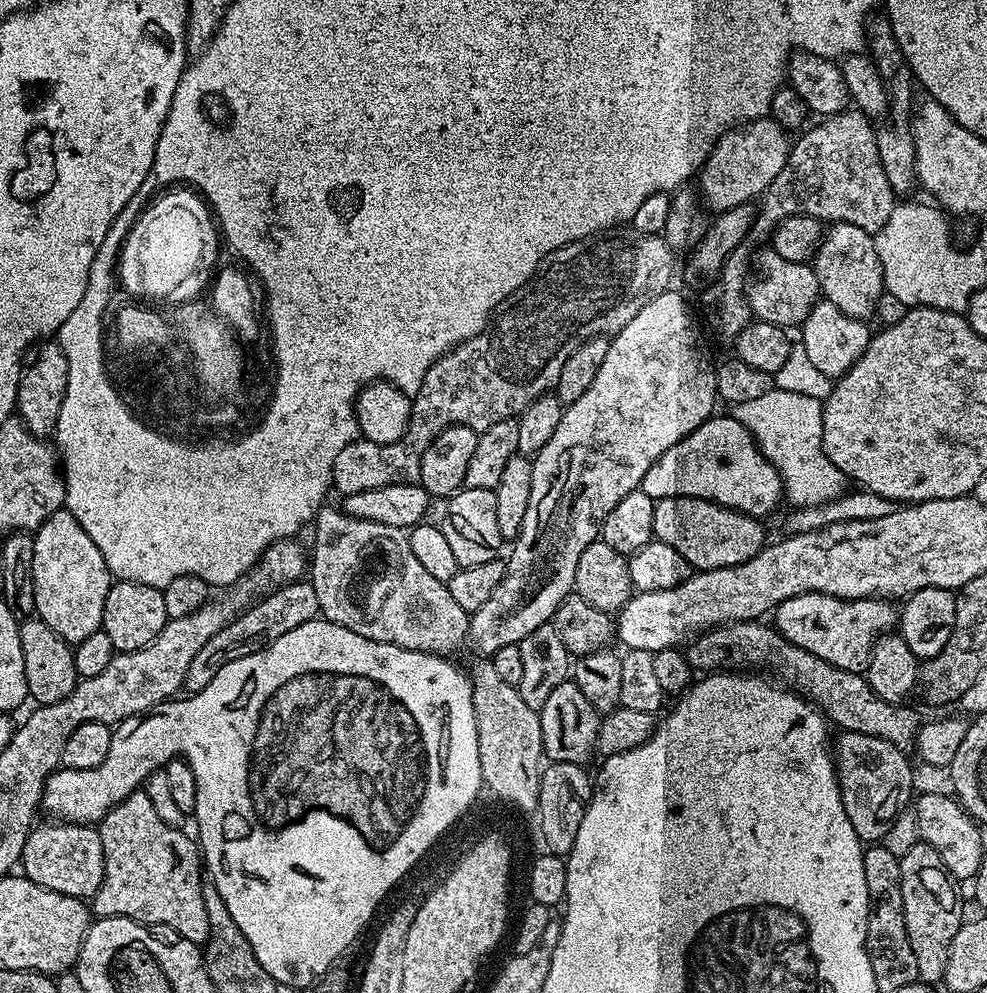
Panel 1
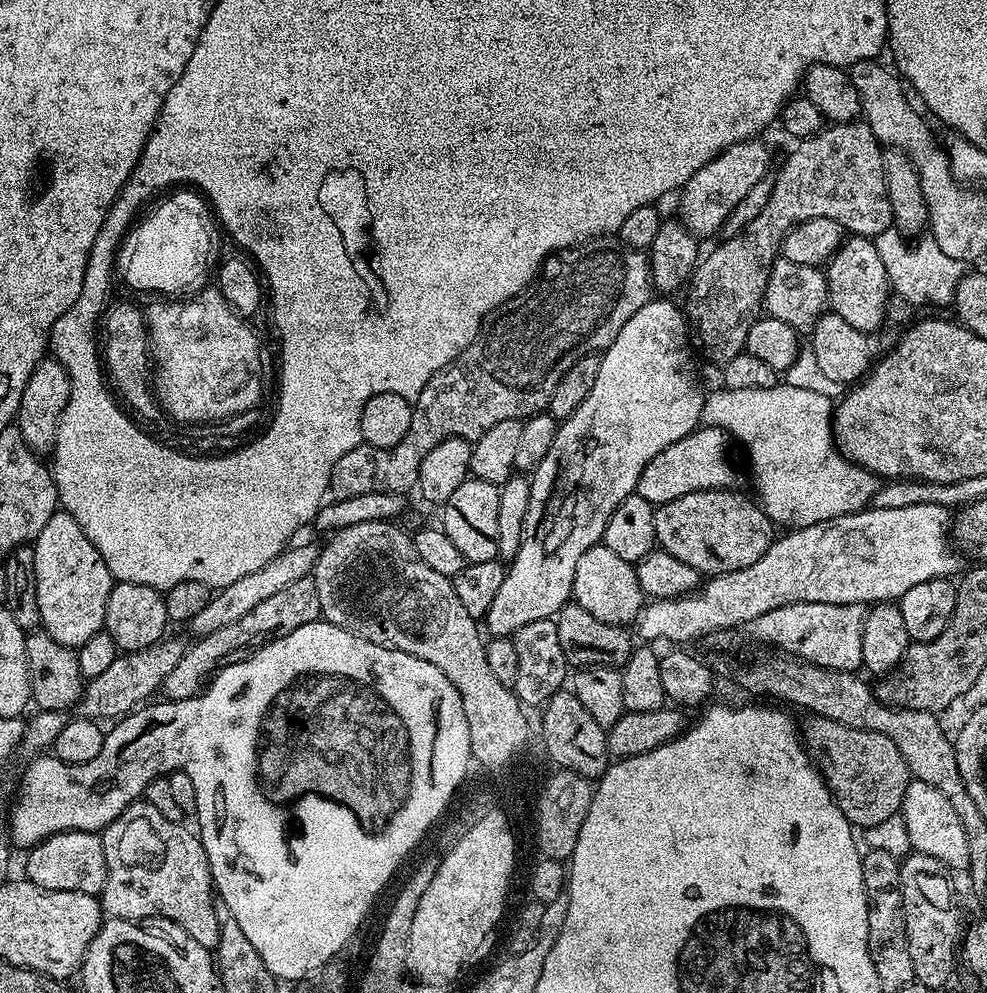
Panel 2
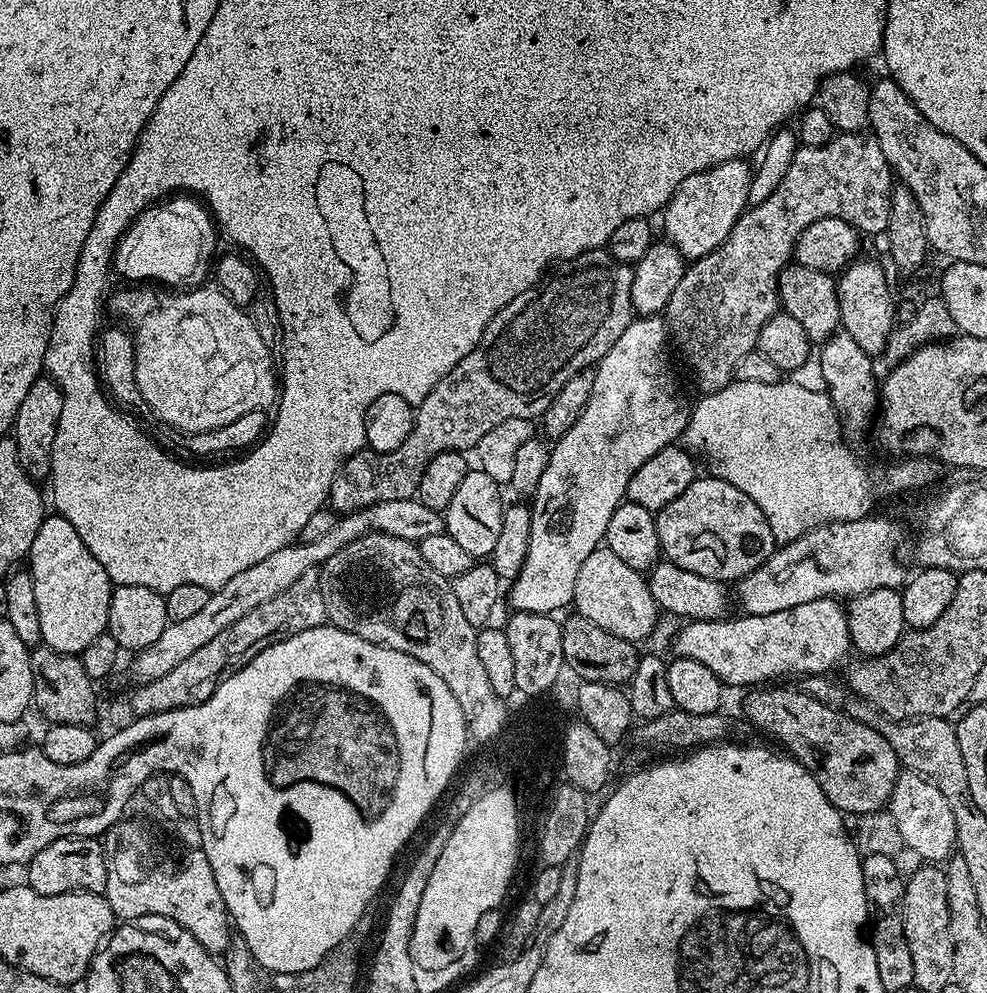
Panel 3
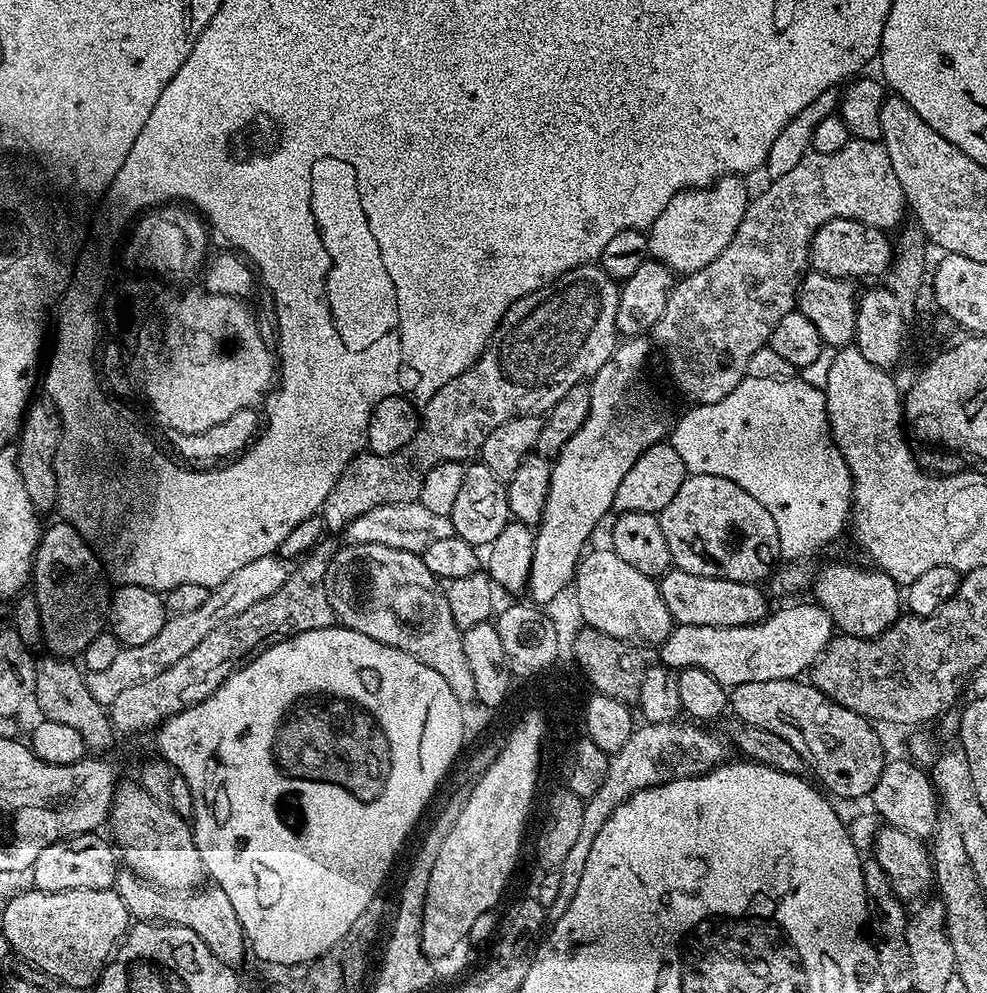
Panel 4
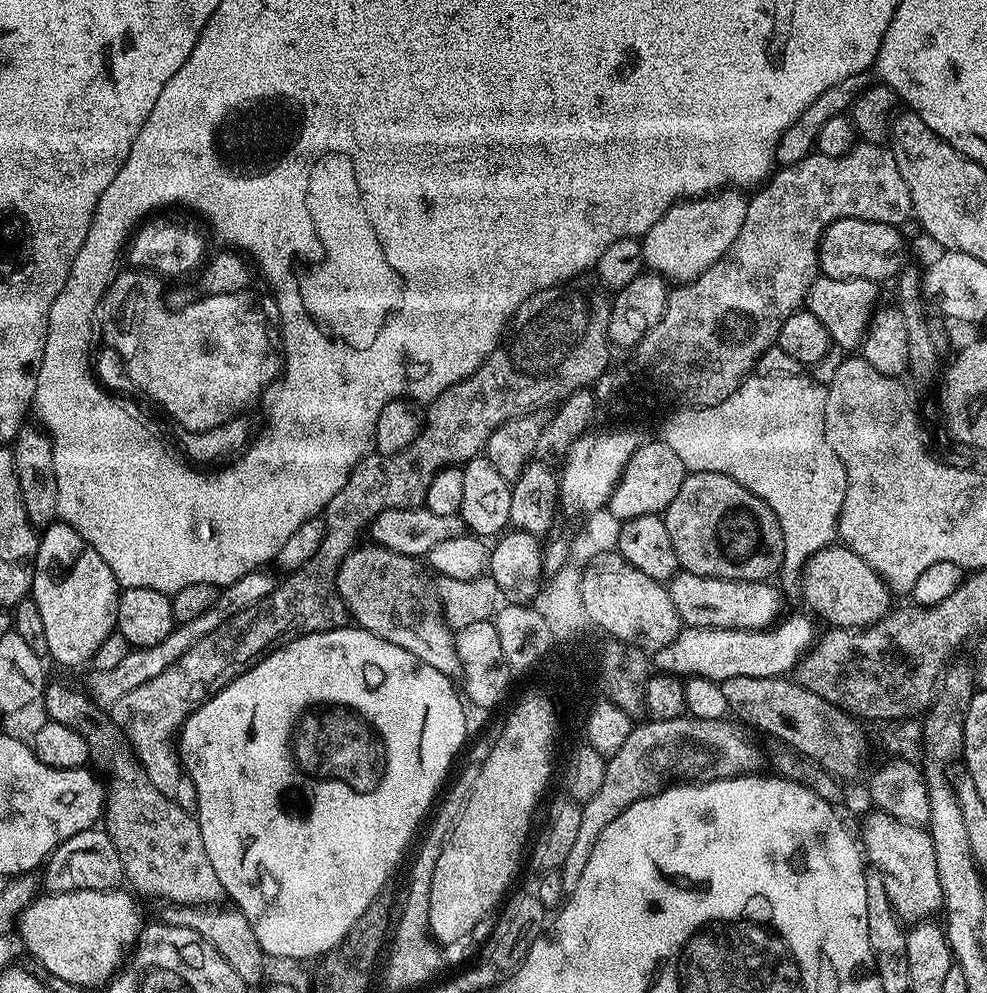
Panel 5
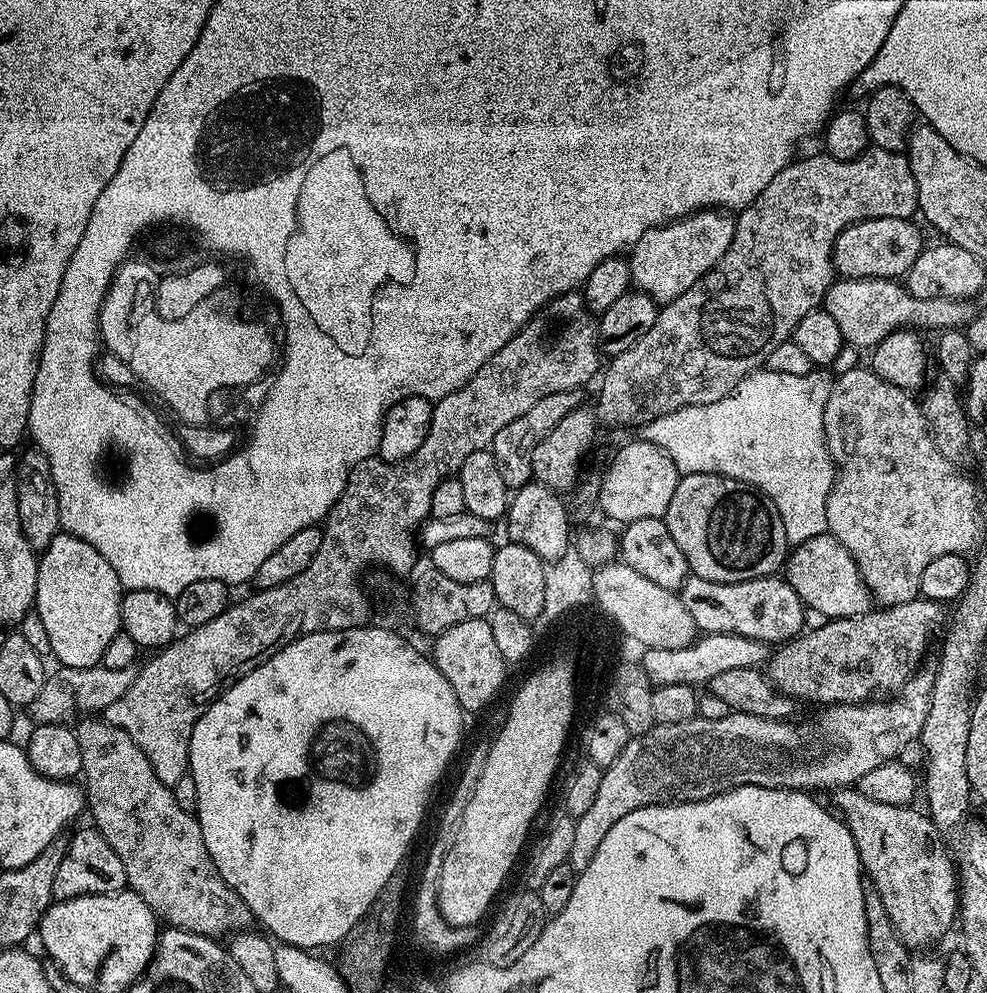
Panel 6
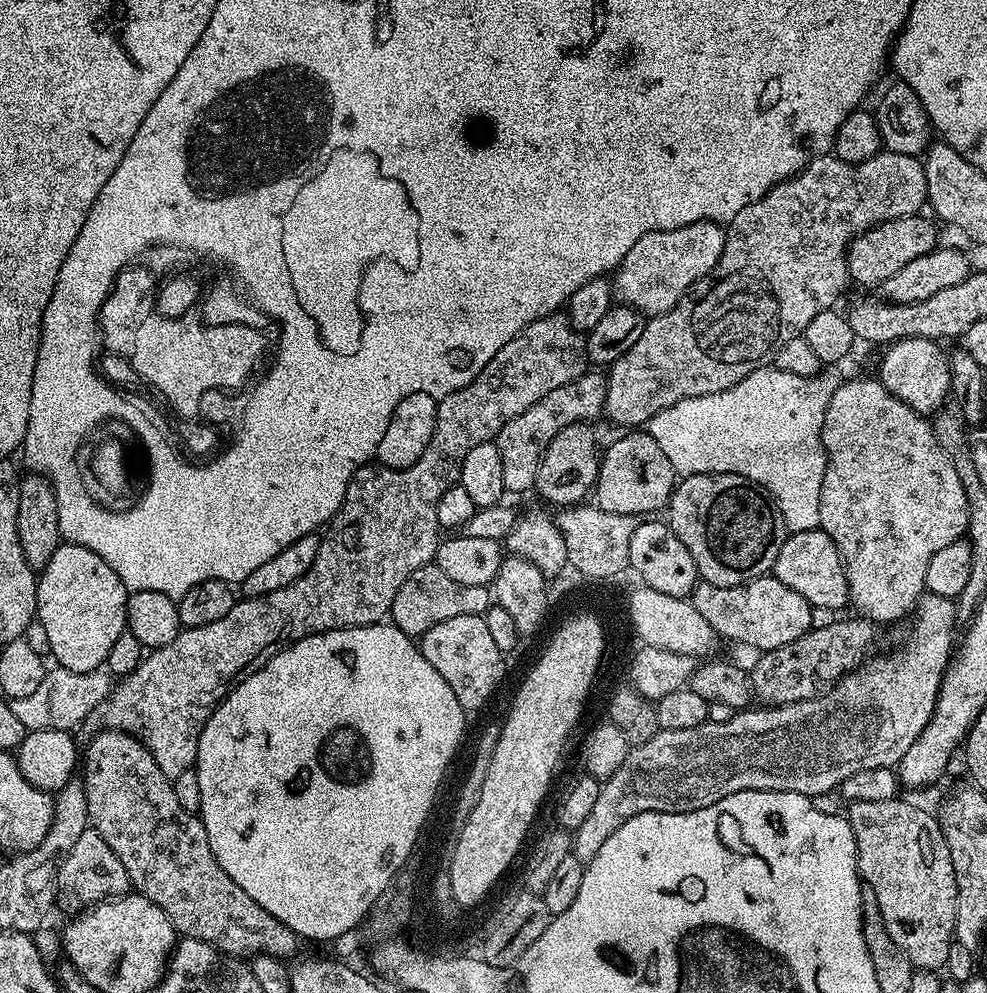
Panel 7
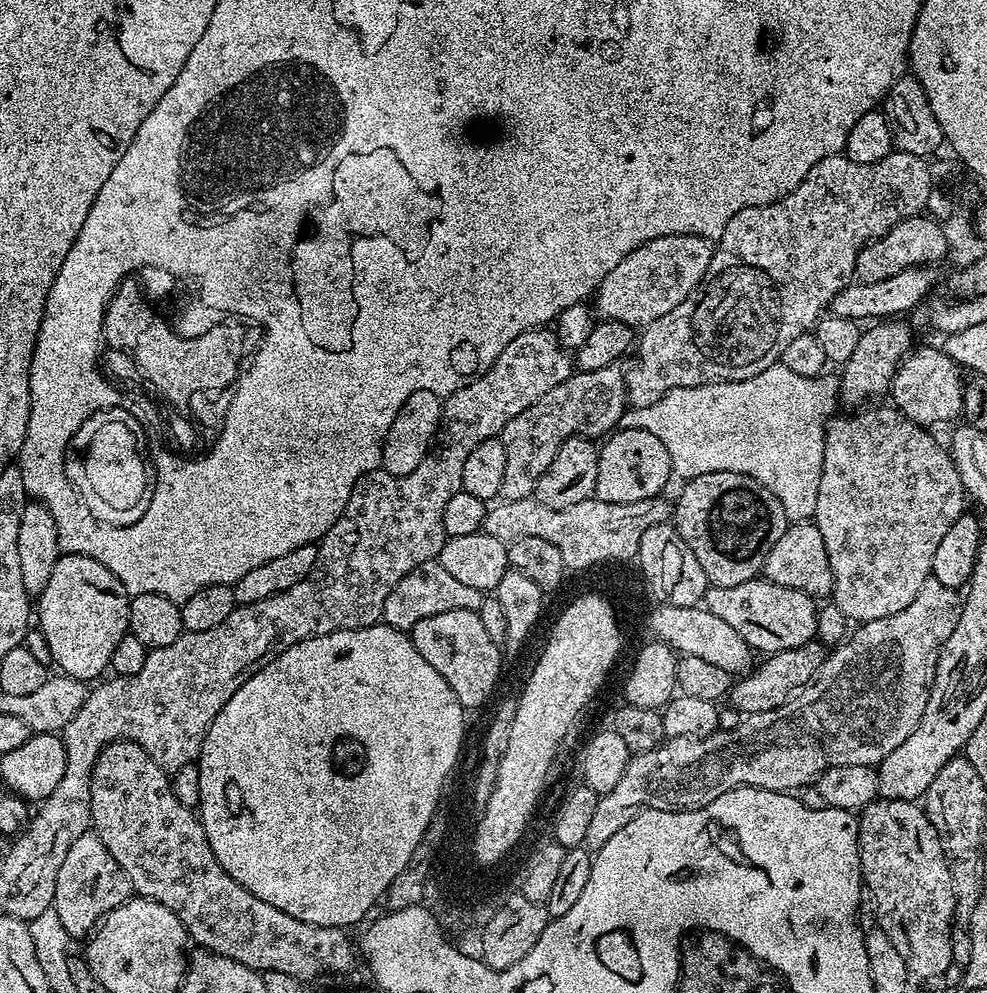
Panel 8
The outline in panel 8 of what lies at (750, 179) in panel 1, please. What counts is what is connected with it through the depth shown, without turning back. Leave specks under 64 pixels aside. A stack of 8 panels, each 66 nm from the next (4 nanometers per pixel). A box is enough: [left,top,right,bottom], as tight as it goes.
[594,236,714,330]

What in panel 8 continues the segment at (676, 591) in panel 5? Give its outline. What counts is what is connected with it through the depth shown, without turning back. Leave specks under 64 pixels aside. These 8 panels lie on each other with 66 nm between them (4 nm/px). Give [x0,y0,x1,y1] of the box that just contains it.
[702,578,818,654]

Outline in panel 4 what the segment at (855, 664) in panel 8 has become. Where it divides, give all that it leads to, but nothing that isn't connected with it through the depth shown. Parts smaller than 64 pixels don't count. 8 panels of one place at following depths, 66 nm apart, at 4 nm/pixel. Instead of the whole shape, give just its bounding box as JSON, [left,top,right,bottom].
[546,722,730,922]

